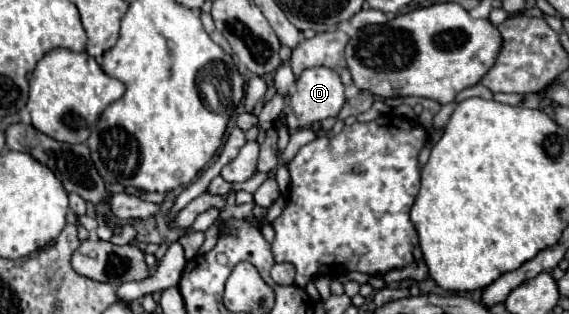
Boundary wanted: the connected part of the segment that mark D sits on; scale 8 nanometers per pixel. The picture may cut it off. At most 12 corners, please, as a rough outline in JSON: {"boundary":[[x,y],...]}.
{"boundary":[[305,69],[285,105],[289,129],[337,117],[345,105],[341,77]]}

